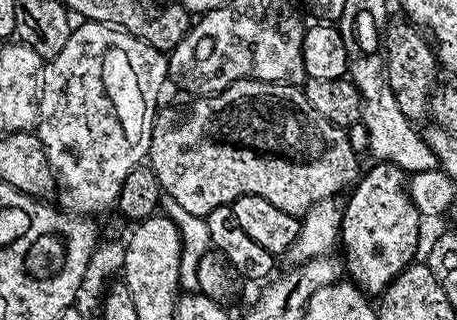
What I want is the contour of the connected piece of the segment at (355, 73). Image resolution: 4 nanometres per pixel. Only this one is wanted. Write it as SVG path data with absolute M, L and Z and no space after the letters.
M357 36L347 45L347 57L353 60L349 66L349 77L359 88L363 96L363 113L361 124L367 130L367 150L379 162L389 162L404 172L421 170L438 170L437 156L425 144L422 133L407 119L405 112L397 108L393 92L387 88L385 81L385 62L382 57L370 54L362 46L362 38Z

